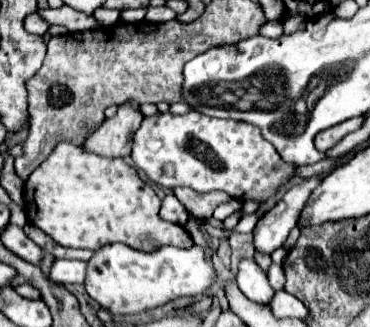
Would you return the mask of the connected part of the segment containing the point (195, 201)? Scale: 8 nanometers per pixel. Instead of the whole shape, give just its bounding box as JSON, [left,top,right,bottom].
[174,188,230,218]

